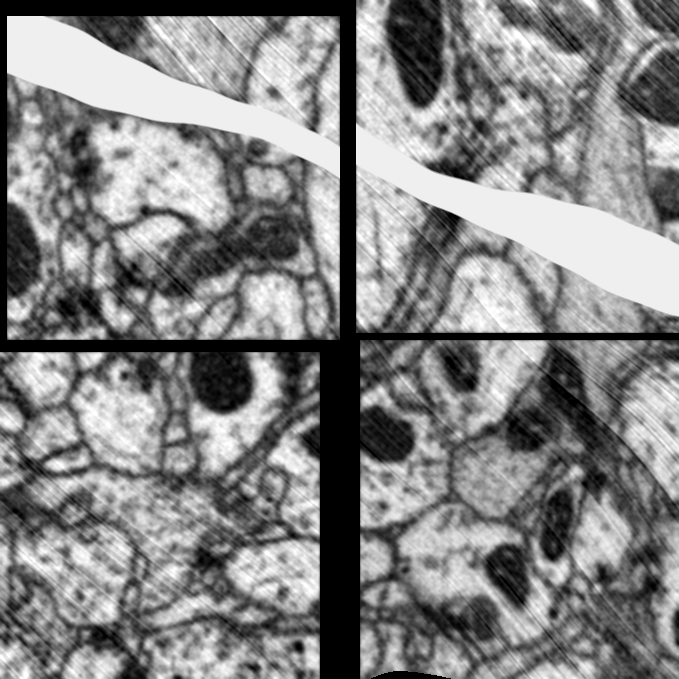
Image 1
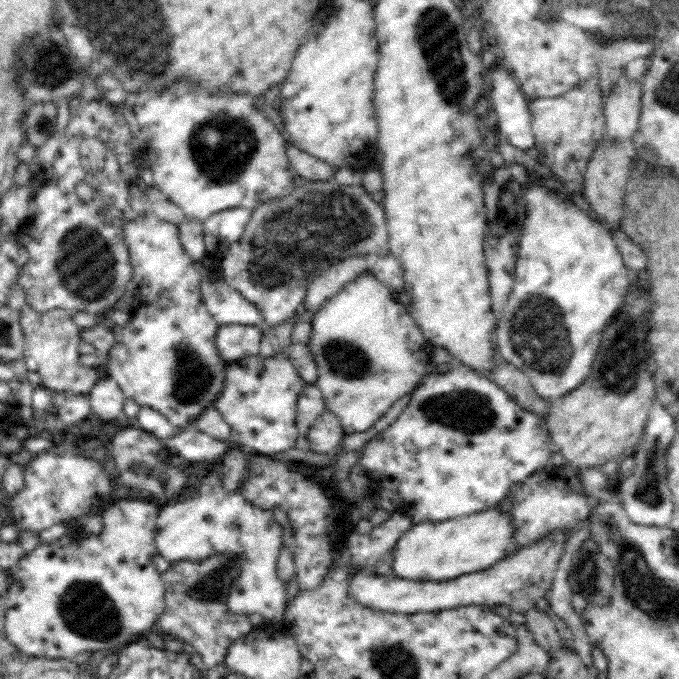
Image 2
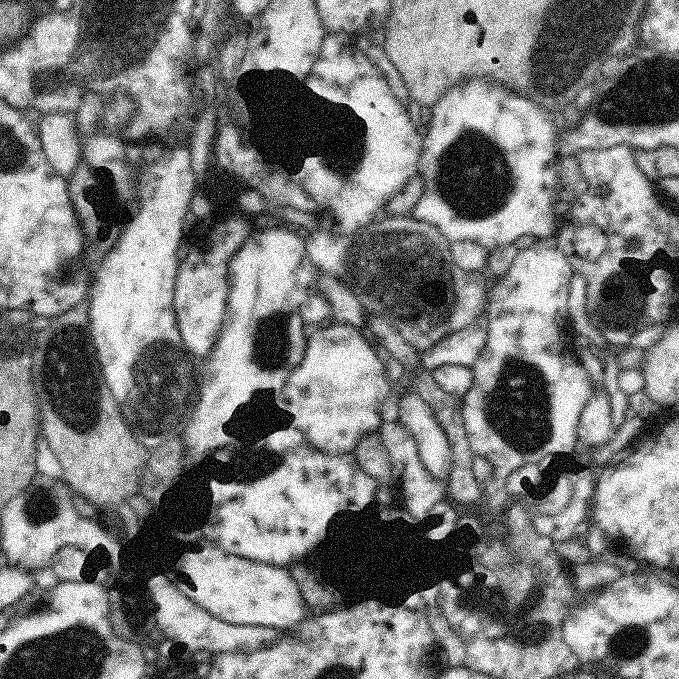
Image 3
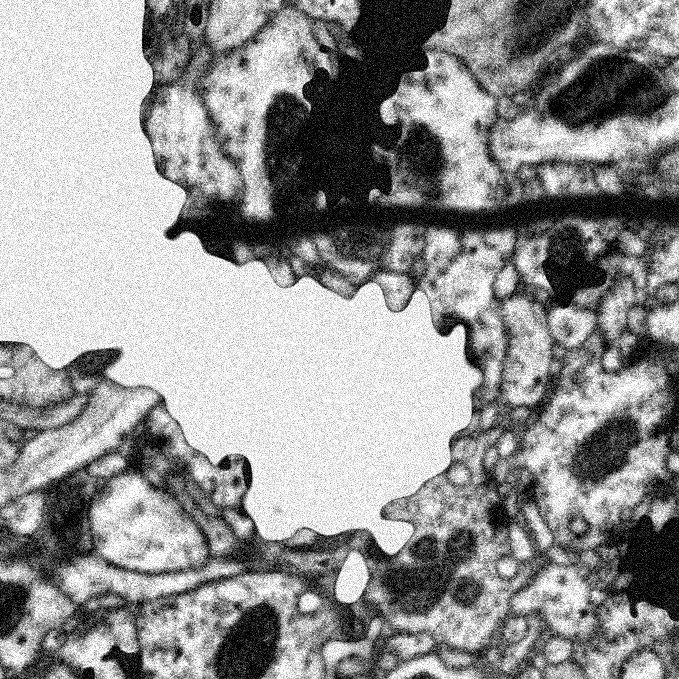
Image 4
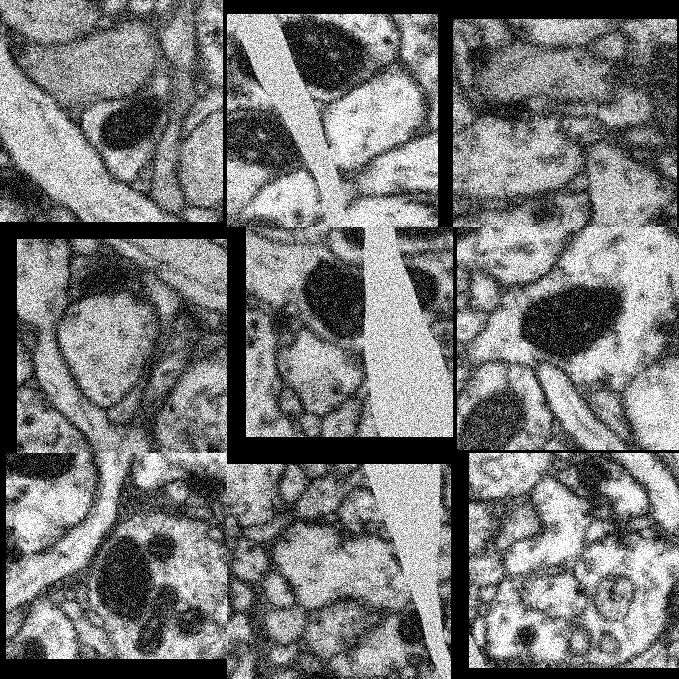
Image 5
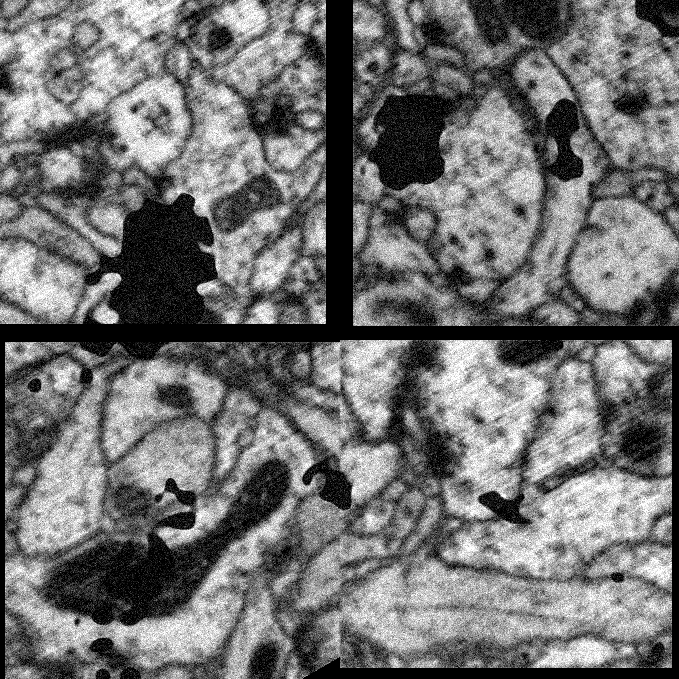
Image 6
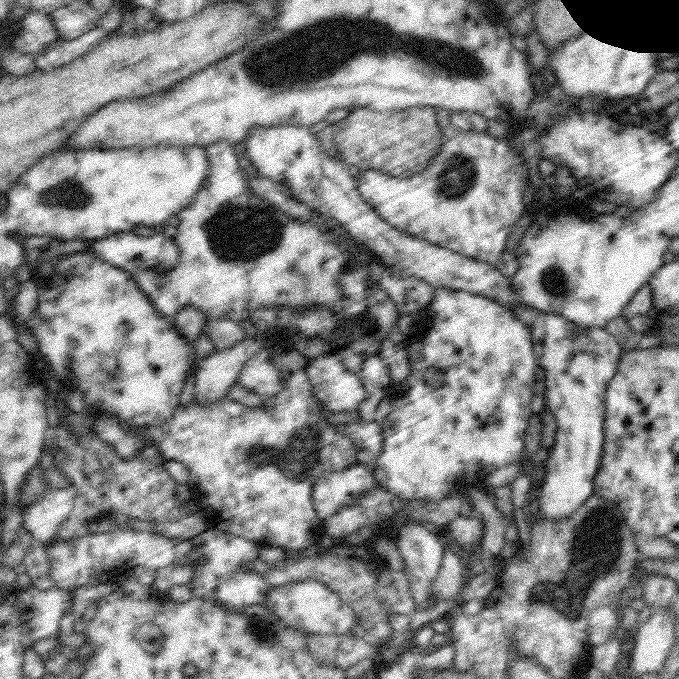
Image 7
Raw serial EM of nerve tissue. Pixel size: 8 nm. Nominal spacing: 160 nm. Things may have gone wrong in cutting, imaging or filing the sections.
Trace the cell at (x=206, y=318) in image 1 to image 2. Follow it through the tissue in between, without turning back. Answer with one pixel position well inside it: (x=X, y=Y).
(x=330, y=282)

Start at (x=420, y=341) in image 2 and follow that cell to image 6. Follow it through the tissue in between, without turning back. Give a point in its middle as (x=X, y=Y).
(x=390, y=248)

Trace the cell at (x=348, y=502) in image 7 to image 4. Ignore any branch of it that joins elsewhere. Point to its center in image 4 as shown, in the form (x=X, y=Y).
(x=392, y=293)

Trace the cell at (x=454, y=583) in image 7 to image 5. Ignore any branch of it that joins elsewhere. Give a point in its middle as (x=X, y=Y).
(x=284, y=626)

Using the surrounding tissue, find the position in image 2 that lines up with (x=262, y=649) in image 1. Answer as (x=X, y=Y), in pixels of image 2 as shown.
(x=419, y=640)

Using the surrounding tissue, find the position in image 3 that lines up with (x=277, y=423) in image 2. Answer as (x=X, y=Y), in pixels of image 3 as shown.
(x=431, y=465)

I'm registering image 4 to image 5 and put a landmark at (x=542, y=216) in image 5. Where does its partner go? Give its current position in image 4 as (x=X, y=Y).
(x=166, y=142)

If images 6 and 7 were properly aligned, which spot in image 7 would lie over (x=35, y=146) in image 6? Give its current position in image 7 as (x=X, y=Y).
(x=110, y=594)

